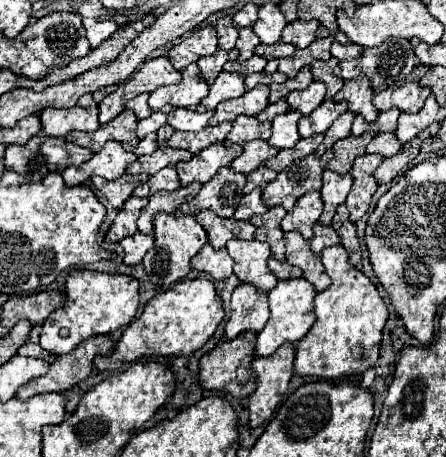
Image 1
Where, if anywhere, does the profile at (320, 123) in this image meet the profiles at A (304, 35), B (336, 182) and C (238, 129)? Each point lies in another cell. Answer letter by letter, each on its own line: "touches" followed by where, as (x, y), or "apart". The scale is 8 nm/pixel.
A: apart
B: apart
C: apart

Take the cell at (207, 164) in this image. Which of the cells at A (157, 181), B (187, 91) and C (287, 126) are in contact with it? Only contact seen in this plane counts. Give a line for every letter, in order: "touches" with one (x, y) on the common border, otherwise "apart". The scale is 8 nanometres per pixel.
A: touches (177, 175)
B: apart
C: apart

